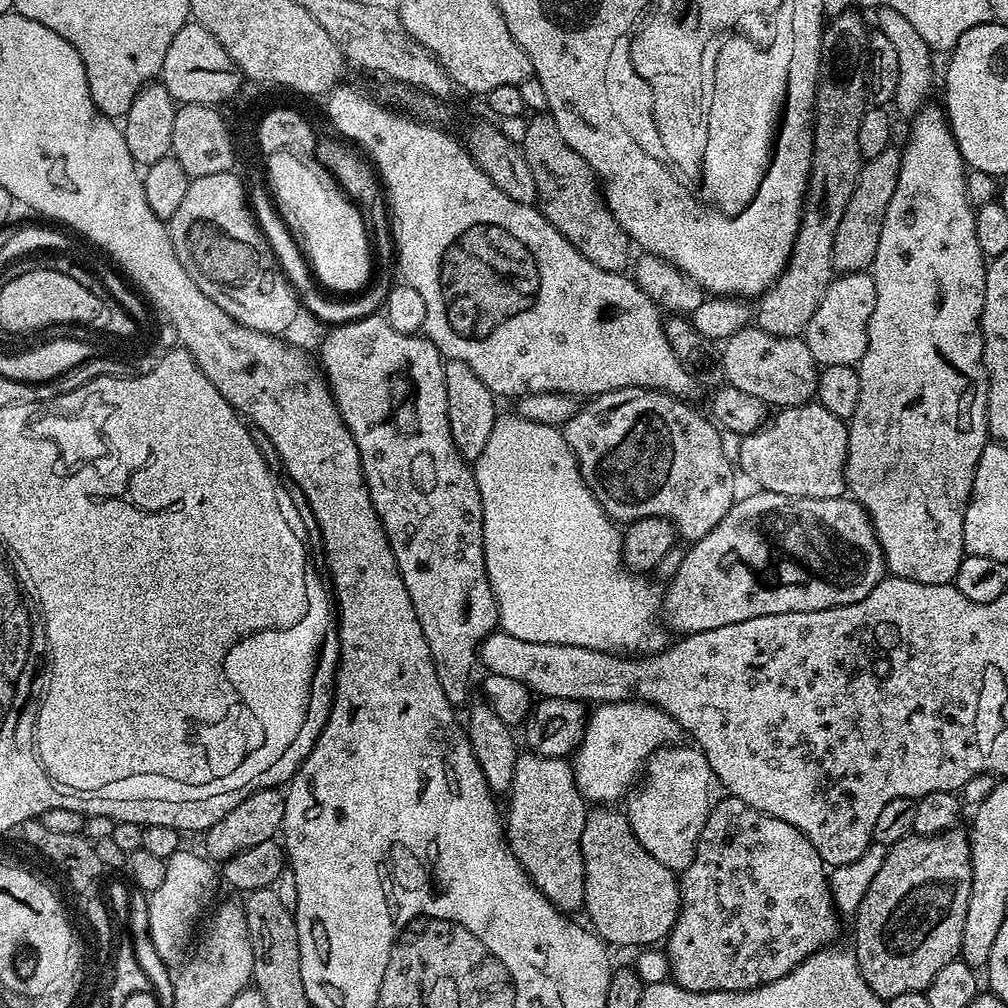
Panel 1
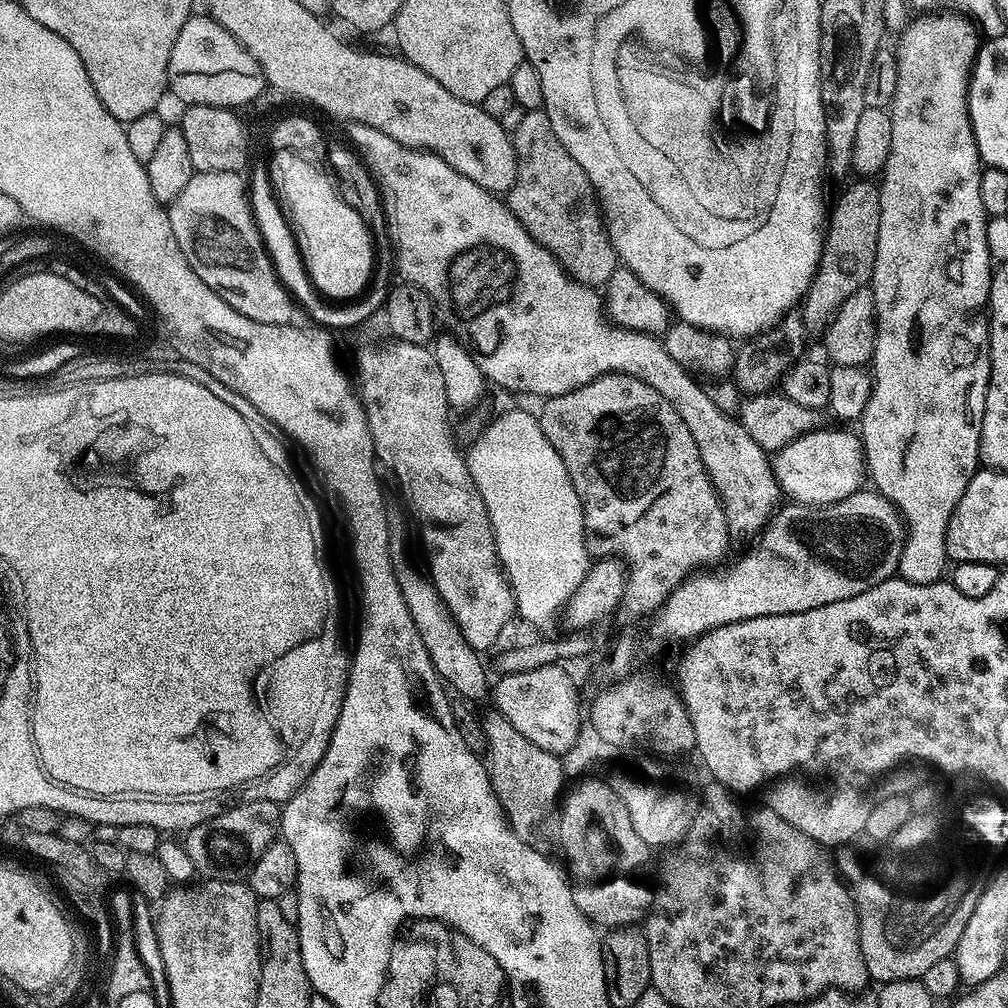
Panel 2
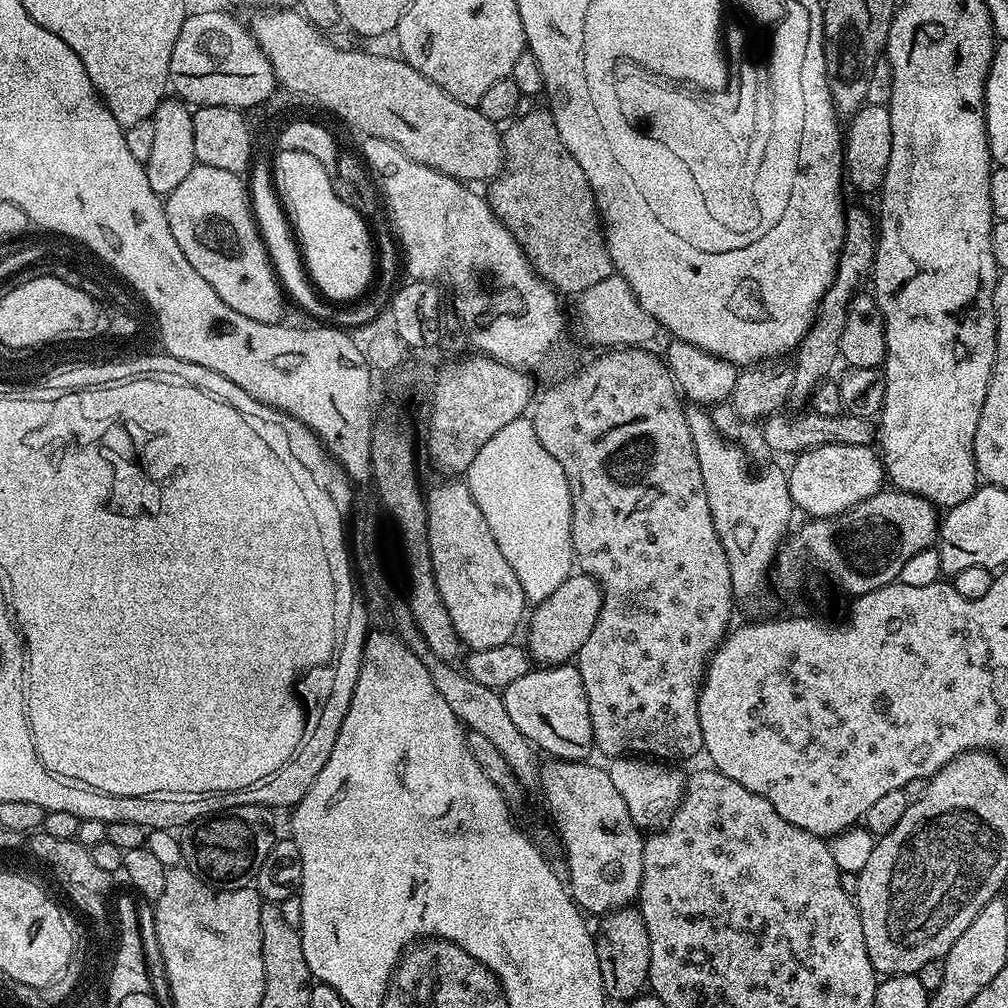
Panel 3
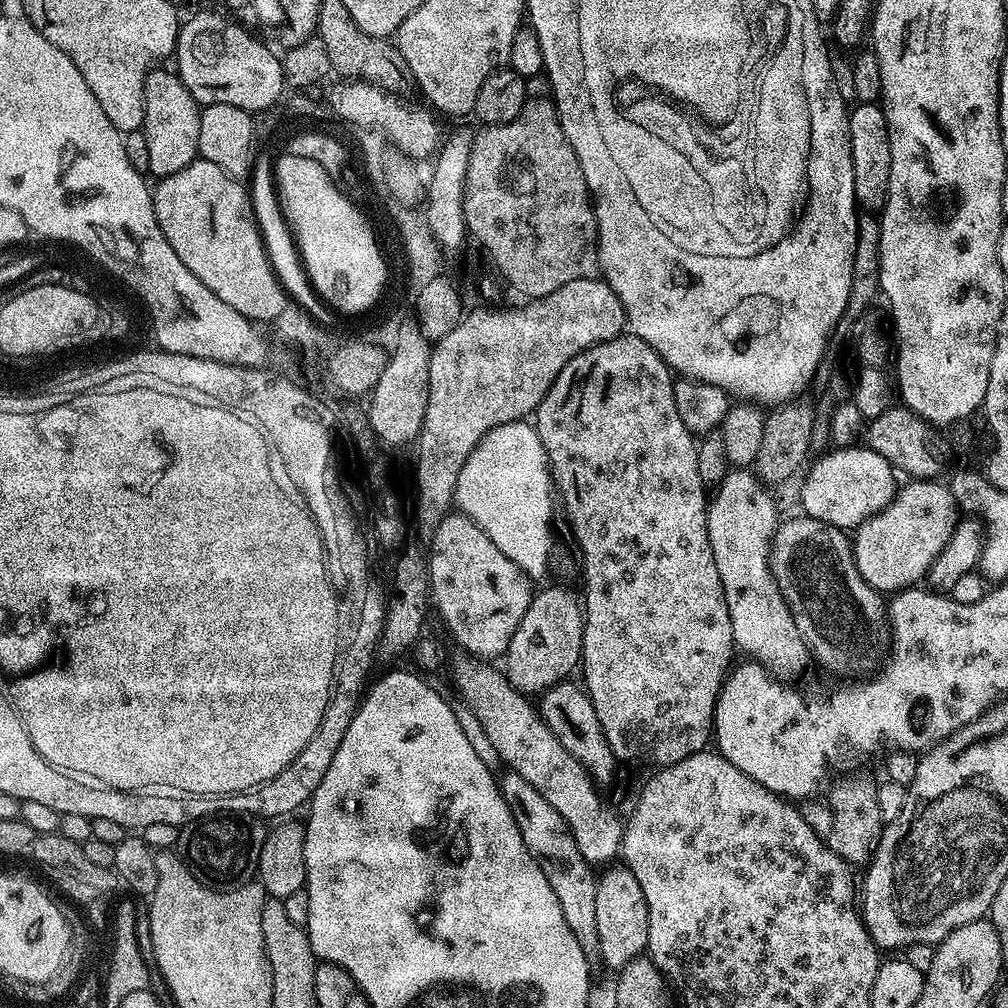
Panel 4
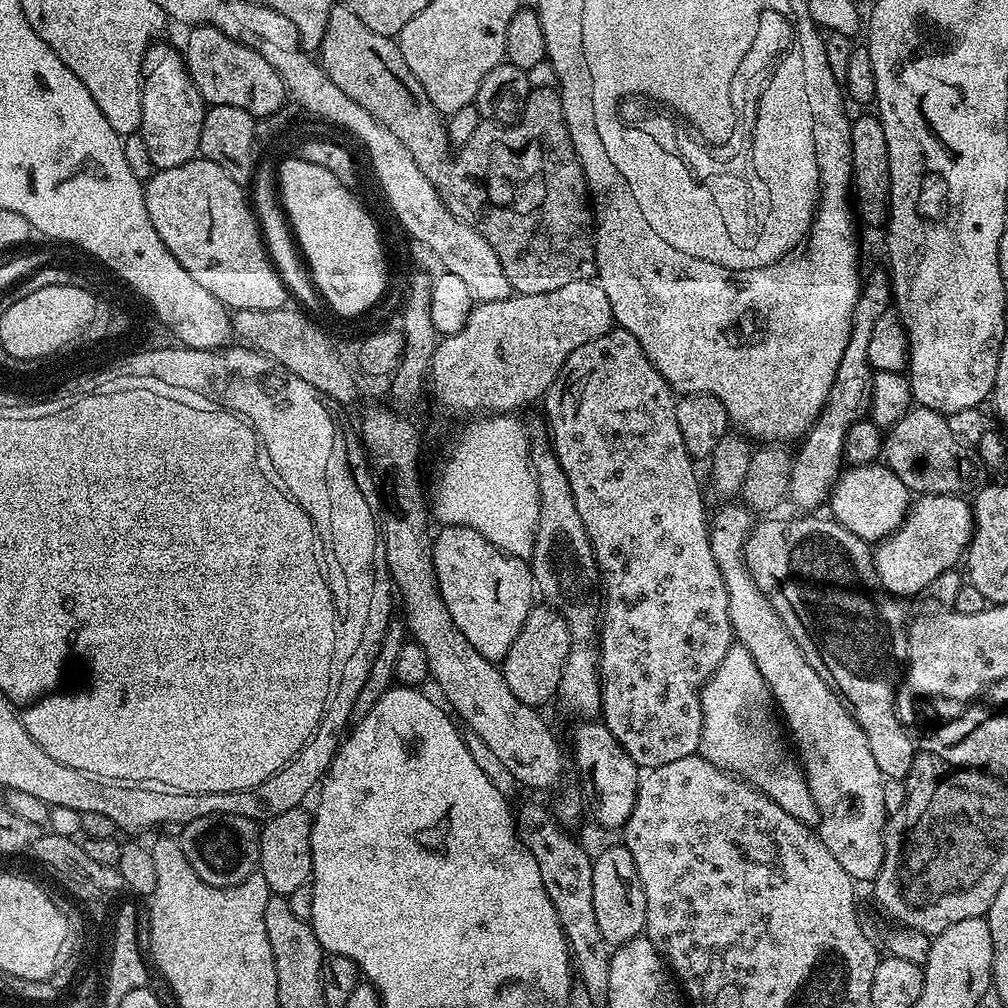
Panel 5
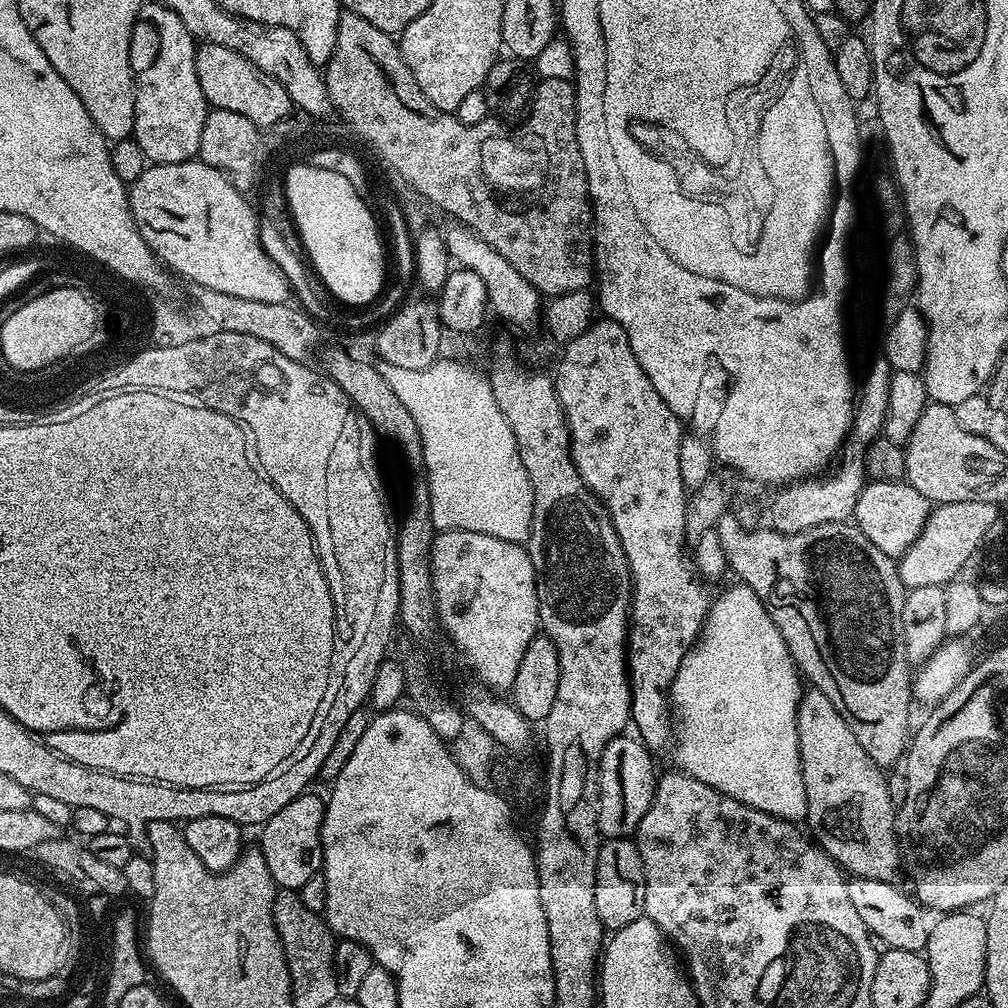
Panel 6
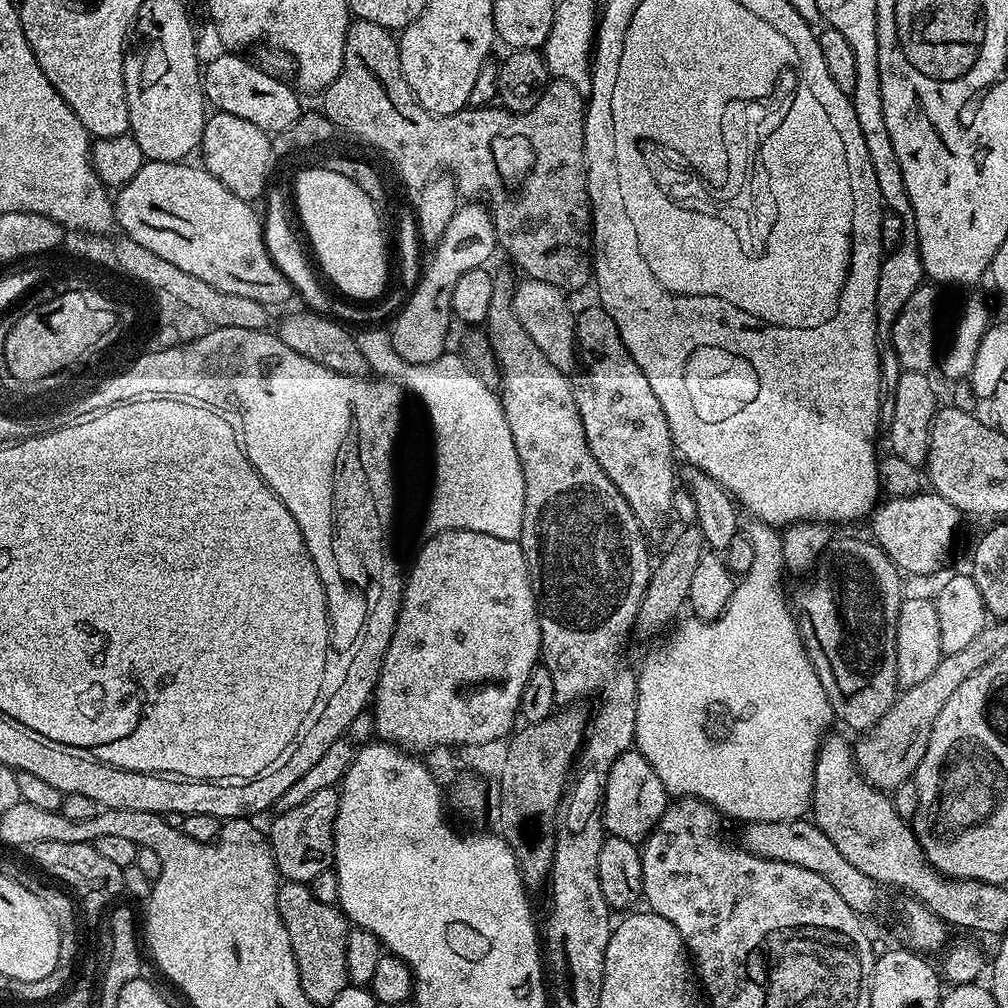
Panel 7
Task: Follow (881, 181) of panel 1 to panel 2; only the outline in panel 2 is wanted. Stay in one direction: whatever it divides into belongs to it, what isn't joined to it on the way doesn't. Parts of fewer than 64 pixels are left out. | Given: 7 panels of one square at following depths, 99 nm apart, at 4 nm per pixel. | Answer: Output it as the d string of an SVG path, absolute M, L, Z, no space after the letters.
M856 178L853 181L827 213L820 265L816 267L816 277L802 302L804 325L812 334L823 333L842 302L860 288L869 287L872 282L874 262L878 258L878 222L882 222L880 186L872 178Z

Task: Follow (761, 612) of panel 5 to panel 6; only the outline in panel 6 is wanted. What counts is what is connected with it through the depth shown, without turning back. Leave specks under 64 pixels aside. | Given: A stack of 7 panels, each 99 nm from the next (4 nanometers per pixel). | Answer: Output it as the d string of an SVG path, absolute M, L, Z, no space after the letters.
M809 687L800 697L796 711L796 729L798 730L798 750L800 751L800 769L802 782L806 786L808 815L806 824L812 827L811 835L817 845L835 860L845 873L862 878L895 881L902 872L900 863L900 843L896 841L897 805L890 802L890 790L885 769L878 765L862 750L854 730L834 710L834 702L826 698L818 689Z

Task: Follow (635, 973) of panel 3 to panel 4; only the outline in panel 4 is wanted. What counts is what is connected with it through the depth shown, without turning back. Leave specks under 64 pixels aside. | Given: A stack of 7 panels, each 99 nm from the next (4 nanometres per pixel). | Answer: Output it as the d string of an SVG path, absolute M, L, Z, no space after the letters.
M617 866L606 876L601 875L596 881L596 897L594 898L594 915L598 921L598 950L599 959L604 960L608 968L621 970L632 960L639 960L645 955L648 946L648 911L646 898L642 898L642 886L638 886L638 878L628 868Z

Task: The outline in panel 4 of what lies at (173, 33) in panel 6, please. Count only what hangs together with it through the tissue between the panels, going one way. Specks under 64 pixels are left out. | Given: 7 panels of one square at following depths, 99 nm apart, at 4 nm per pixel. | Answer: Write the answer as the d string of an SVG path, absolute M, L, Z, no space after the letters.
M175 71L149 72L144 87L144 126L143 133L146 146L150 149L150 166L148 172L163 178L170 174L178 174L186 166L190 166L198 156L198 122L201 105L186 90Z

